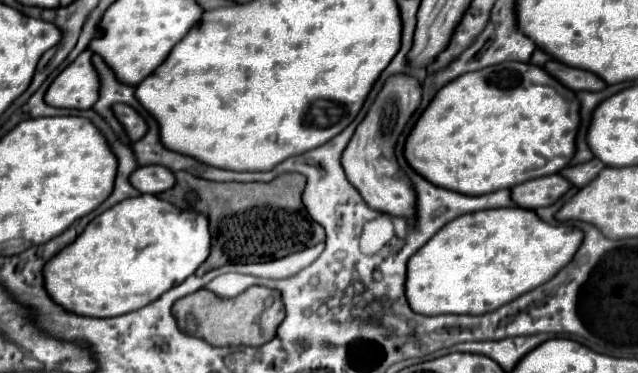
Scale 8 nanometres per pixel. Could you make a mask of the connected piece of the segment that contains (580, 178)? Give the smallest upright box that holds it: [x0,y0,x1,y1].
[562,159,606,189]

